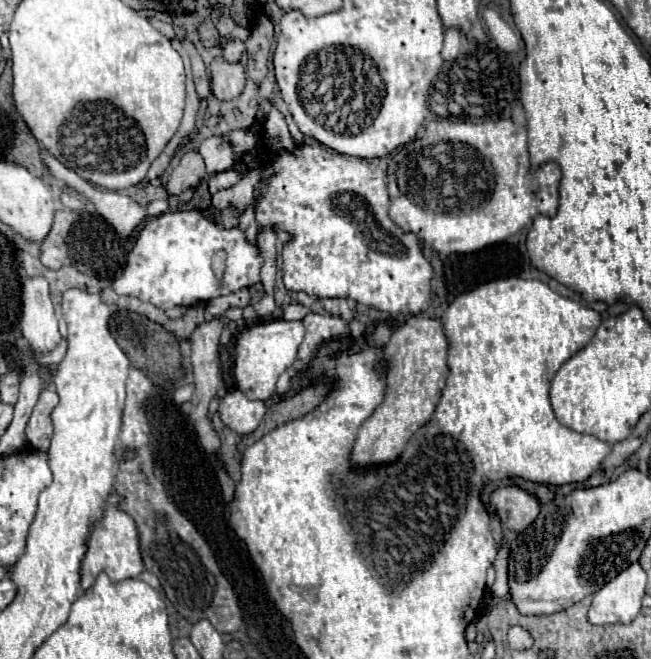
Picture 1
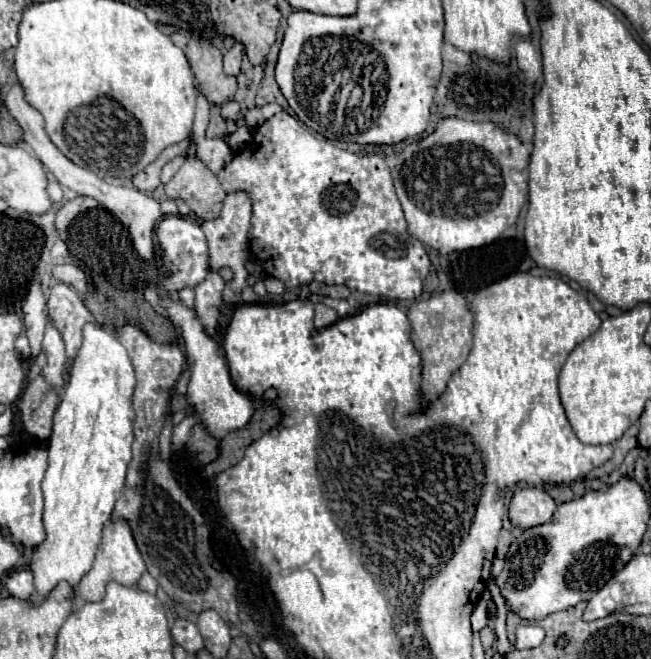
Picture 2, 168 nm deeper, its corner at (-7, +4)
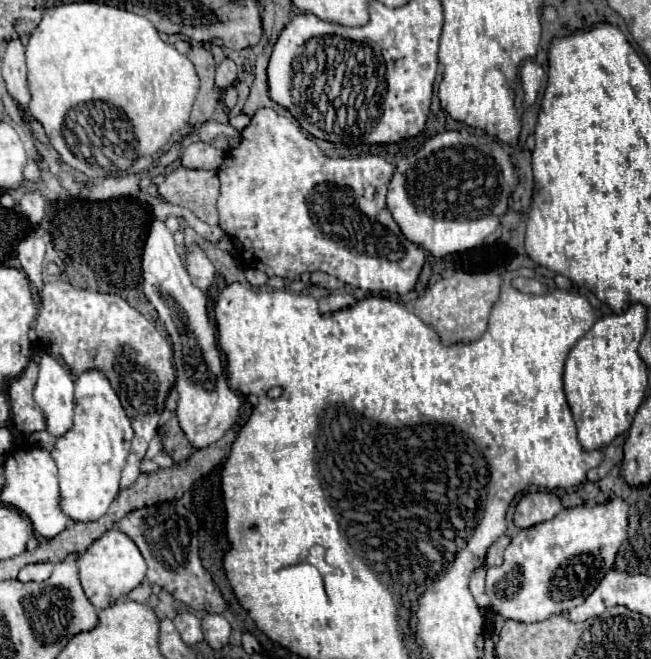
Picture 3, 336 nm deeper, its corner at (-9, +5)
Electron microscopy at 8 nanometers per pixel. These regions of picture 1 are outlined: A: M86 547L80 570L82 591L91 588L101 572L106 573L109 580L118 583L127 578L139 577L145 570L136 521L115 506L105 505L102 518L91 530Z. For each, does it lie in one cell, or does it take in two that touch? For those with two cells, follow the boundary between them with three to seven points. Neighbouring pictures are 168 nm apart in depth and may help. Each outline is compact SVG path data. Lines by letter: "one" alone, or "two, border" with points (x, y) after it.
A: one

